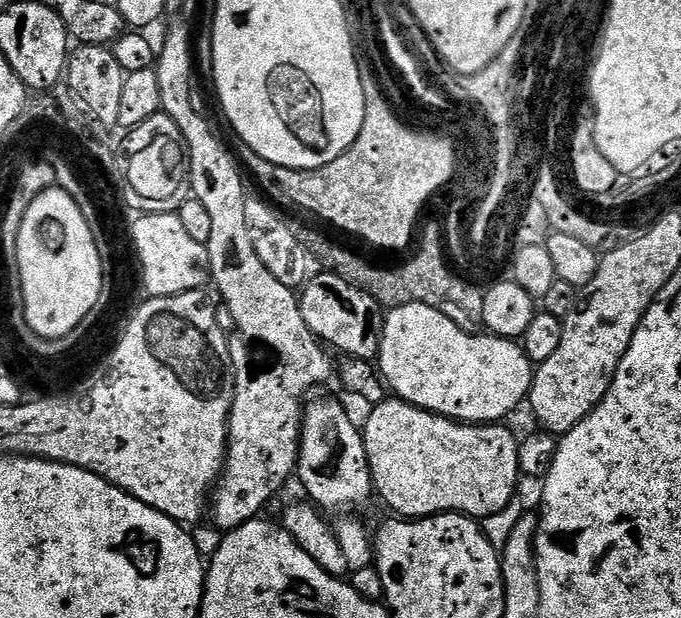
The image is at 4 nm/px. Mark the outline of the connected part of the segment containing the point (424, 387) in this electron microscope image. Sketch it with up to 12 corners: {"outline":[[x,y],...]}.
{"outline":[[438,308],[387,309],[378,372],[399,399],[504,422],[532,388],[516,340]]}

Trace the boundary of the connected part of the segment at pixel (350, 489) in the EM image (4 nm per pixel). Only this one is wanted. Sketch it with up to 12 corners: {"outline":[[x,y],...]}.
{"outline":[[338,401],[300,423],[295,475],[328,514],[374,496],[364,433]]}

